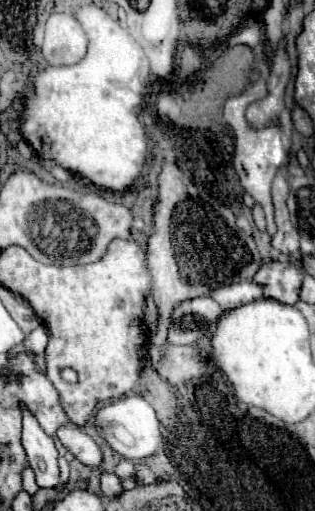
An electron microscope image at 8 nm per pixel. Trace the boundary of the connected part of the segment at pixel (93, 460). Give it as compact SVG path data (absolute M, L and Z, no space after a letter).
M61 427L57 431L57 437L59 441L65 445L65 449L75 457L79 459L83 465L87 467L101 467L103 465L103 451L99 447L99 443L83 433L79 427Z

